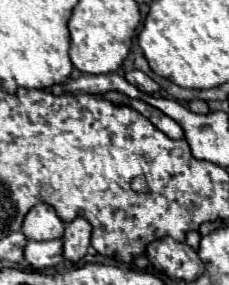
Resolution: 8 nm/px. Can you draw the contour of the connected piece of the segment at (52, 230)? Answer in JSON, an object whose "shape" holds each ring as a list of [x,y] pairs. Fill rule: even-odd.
{"shape":[[[37,204],[25,216],[21,232],[29,240],[53,240],[63,236],[63,228],[63,220],[55,214],[55,210],[49,204]]]}

